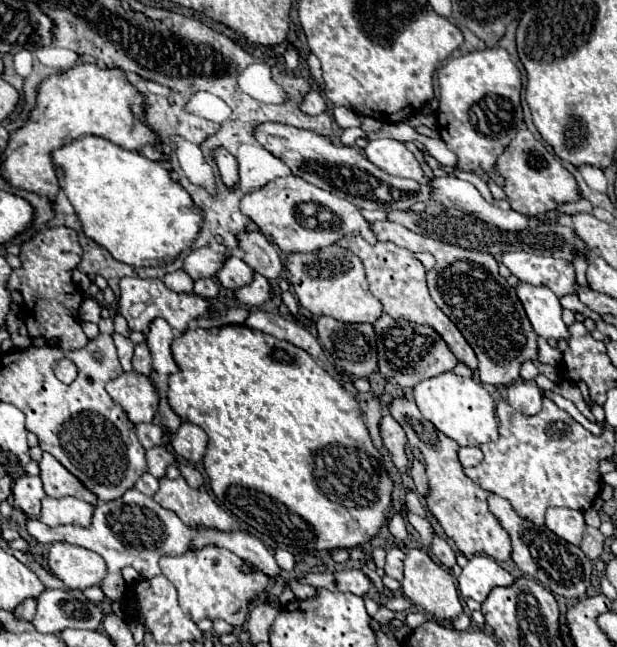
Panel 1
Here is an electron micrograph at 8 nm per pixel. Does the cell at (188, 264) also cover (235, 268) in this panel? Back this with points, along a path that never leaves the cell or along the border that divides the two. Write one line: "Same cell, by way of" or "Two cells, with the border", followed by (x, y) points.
Two cells, with the border (214, 278), (214, 276), (217, 274), (217, 271), (221, 268), (223, 261), (228, 257), (228, 253)

